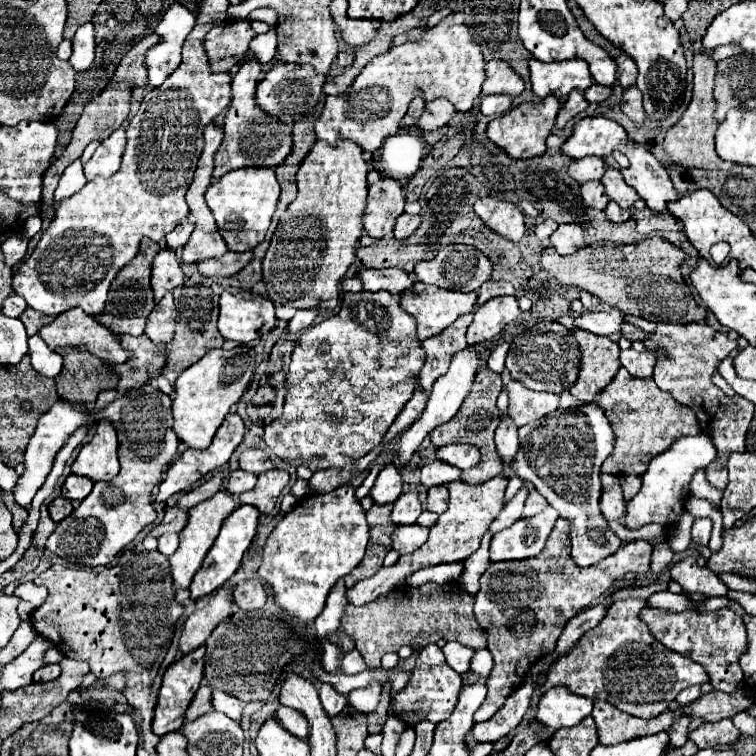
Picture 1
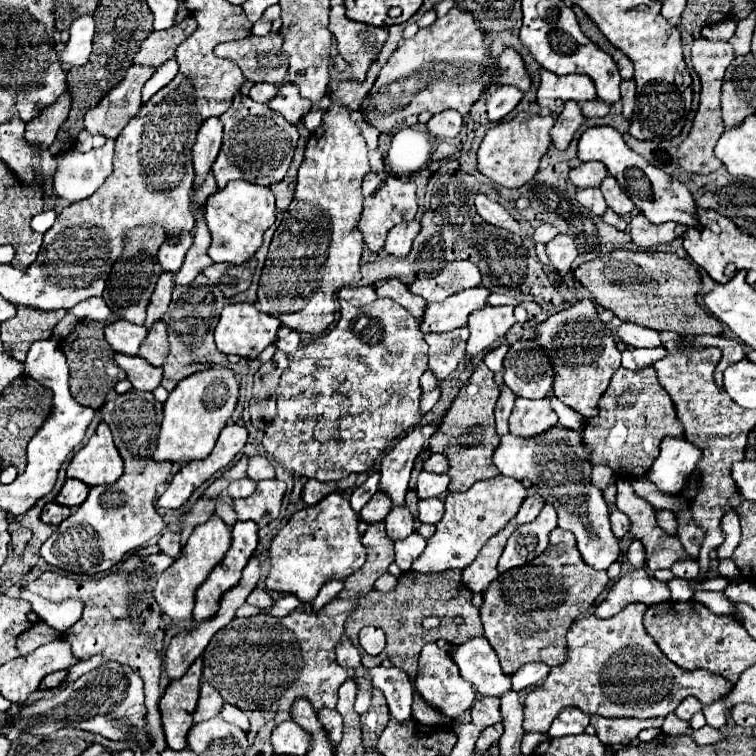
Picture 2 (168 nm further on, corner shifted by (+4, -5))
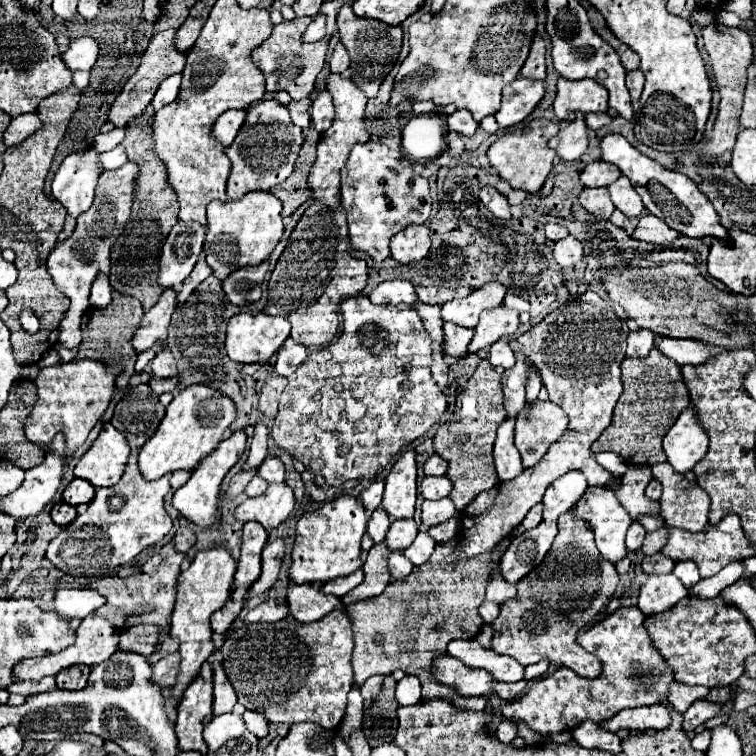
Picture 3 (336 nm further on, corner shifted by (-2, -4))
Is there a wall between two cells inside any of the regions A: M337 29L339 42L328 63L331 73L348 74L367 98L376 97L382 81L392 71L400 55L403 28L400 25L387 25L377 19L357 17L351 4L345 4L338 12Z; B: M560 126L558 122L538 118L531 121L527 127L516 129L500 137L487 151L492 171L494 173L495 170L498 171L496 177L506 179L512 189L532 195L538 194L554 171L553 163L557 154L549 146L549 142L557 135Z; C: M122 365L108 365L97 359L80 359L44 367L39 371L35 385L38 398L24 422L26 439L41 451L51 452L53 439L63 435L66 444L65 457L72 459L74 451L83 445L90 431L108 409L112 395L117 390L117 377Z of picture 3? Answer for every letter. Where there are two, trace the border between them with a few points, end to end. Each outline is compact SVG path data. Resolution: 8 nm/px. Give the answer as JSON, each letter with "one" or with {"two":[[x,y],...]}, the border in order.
{"A":{"two":[[339,42],[343,44],[348,53],[348,73]]},"B":"one","C":"one"}

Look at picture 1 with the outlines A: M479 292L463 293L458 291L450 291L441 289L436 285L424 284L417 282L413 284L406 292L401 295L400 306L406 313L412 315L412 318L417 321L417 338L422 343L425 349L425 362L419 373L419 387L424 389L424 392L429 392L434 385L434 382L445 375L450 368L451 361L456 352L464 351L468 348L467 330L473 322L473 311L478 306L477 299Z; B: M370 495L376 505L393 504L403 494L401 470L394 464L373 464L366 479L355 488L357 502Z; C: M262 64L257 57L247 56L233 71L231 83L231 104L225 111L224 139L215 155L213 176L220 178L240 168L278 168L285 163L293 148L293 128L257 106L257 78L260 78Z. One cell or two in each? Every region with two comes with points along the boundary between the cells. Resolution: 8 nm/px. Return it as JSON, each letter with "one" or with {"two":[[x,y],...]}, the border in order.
{"A":{"two":[[472,314],[462,314],[440,332],[425,338],[421,342]]},"B":{"two":[[384,465],[375,478],[369,494]]},"C":"one"}

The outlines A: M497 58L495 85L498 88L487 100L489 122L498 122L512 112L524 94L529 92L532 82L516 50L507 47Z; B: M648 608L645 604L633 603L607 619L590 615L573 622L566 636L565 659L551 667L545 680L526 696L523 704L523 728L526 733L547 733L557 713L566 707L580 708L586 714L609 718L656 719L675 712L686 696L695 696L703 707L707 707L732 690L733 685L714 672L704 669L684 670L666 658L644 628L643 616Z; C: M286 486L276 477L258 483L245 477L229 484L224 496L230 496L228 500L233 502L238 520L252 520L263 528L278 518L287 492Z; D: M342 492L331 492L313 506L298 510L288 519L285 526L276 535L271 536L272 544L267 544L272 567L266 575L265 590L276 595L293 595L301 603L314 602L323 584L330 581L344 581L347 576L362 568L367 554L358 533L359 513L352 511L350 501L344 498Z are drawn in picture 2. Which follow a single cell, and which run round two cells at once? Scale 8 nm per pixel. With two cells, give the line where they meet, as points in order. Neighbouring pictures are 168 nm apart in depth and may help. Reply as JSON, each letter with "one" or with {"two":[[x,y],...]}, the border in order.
{"A":{"two":[[498,86],[511,85],[523,94]]},"B":"one","C":{"two":[[257,483],[249,495],[231,501]]},"D":"one"}

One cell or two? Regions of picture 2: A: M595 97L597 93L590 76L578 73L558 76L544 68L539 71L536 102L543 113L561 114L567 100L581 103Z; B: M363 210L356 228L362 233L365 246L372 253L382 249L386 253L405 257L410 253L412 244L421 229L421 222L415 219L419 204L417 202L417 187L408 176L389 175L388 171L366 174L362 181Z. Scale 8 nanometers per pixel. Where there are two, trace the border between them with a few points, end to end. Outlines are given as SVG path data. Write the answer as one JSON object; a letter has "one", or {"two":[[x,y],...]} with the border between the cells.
{"A":"one","B":{"two":[[414,219],[400,221],[394,225],[387,232],[383,248]]}}

